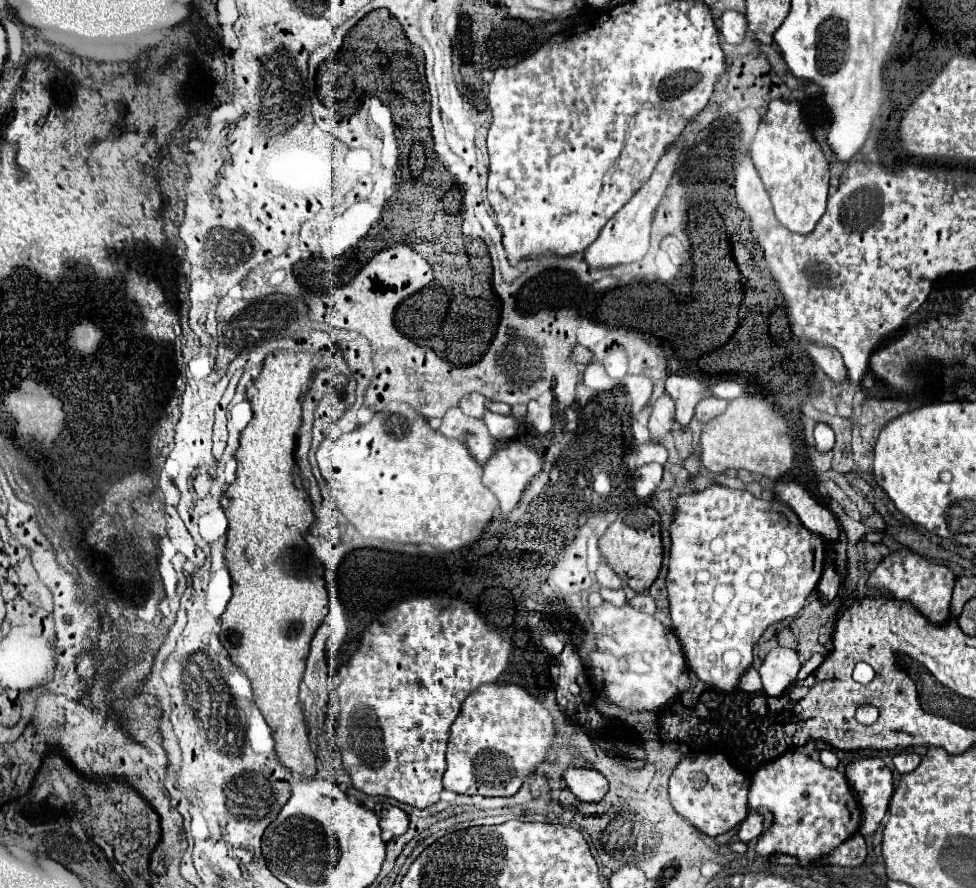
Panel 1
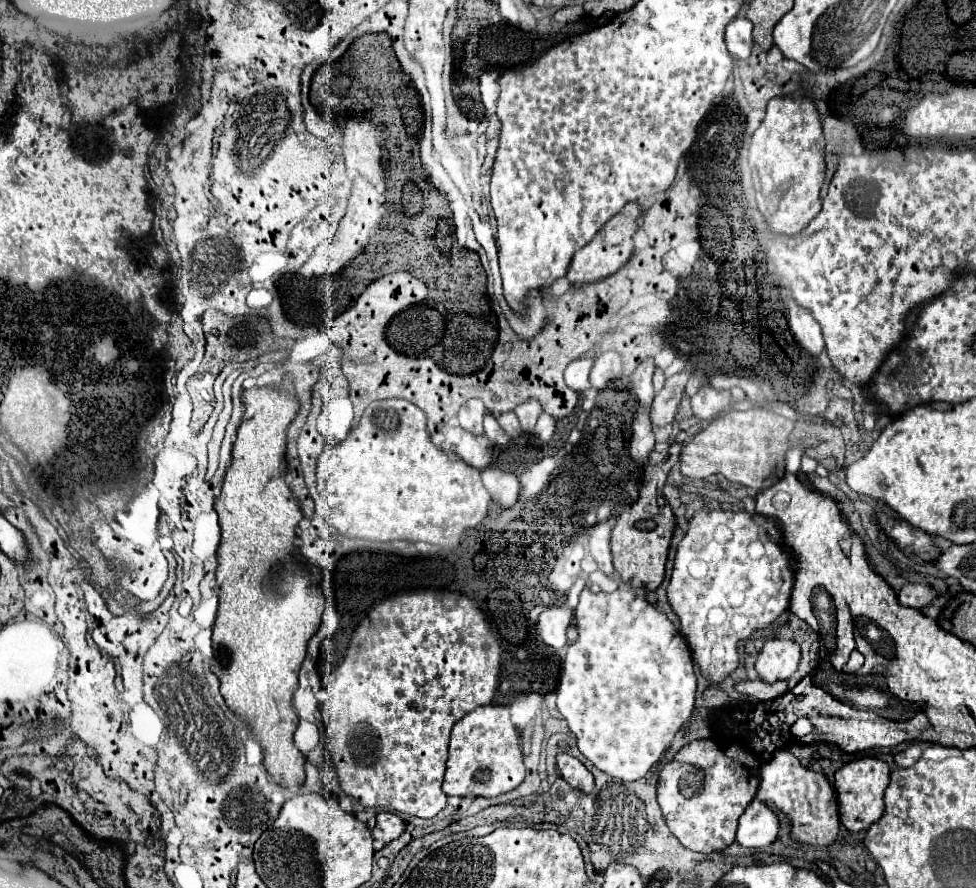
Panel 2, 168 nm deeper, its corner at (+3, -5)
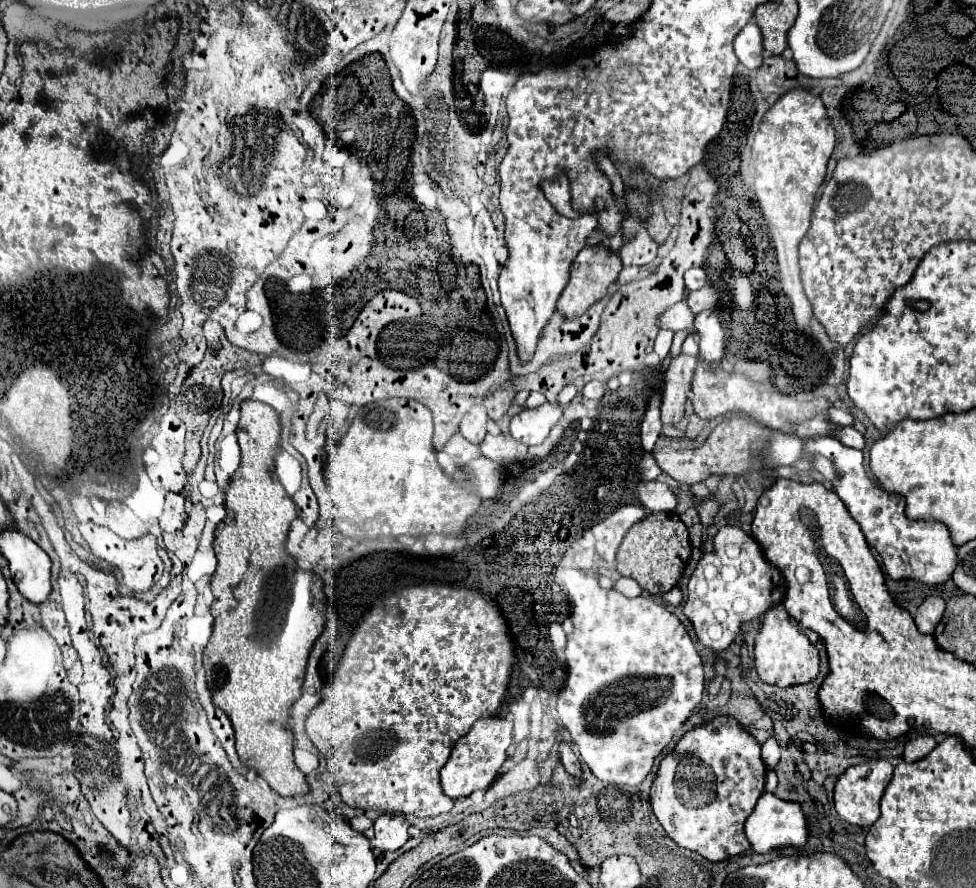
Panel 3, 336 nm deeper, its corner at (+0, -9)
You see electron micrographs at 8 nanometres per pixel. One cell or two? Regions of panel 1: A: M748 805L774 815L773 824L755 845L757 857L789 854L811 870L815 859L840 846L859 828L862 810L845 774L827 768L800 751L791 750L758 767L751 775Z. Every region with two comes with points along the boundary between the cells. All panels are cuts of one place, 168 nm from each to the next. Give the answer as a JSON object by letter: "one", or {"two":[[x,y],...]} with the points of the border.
{"A":"one"}

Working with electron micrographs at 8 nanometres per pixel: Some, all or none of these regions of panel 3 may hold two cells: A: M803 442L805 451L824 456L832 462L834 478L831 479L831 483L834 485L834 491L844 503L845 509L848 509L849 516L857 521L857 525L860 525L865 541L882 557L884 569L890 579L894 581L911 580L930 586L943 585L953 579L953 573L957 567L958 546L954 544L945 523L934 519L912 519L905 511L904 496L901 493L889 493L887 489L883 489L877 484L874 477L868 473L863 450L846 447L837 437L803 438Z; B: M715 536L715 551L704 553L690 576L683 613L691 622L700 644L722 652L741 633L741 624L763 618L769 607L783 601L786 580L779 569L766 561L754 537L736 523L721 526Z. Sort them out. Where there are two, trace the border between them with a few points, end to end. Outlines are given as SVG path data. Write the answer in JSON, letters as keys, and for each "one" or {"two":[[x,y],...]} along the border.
{"A":"one","B":"one"}

